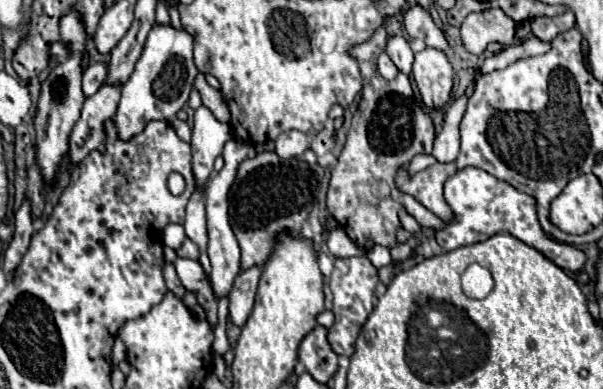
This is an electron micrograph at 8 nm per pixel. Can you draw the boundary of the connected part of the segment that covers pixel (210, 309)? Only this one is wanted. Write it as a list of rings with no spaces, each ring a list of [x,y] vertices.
[[[163,246],[163,252],[165,261],[171,262],[175,266],[177,276],[179,276],[181,284],[185,286],[185,290],[197,294],[199,304],[207,312],[207,319],[205,320],[214,328],[217,324],[217,300],[213,296],[213,290],[211,290],[209,280],[203,274],[201,264],[195,262],[195,260],[189,260],[189,258],[179,258],[175,250],[167,246]]]

